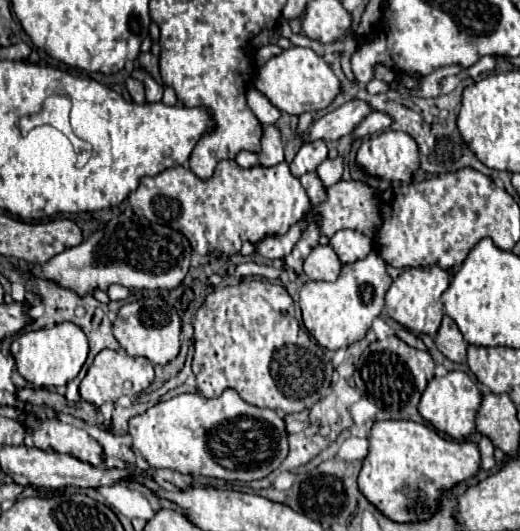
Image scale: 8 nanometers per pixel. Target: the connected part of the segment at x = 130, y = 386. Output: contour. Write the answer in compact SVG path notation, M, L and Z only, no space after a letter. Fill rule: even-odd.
M102 350L94 358L92 366L88 368L88 374L84 376L84 380L80 382L80 396L92 406L102 406L106 402L116 402L124 394L132 398L138 396L142 390L150 386L152 380L154 380L154 366L150 360L128 356L122 350Z

